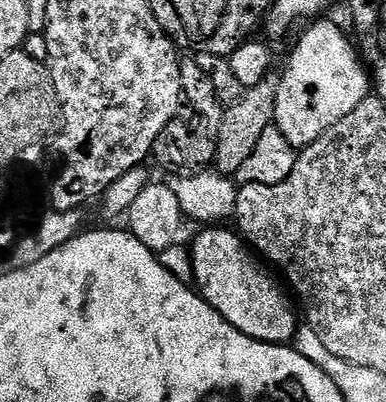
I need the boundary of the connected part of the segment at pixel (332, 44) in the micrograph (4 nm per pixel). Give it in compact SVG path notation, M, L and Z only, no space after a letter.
M322 22L309 26L312 28L295 45L286 72L281 72L278 81L274 123L295 149L312 145L370 95L369 74L367 70L365 73L349 37L336 24Z

